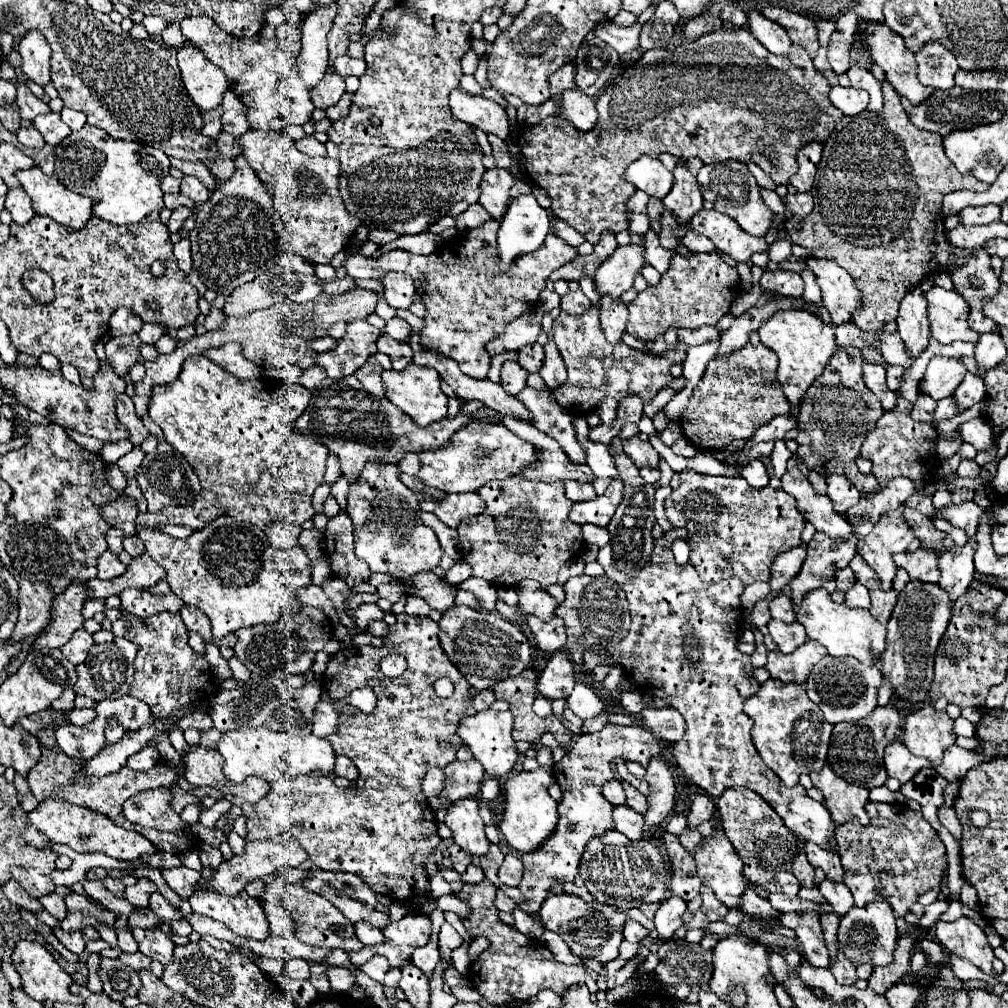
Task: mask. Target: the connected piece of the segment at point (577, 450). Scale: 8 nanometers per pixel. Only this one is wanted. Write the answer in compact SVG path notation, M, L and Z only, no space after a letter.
M526 387L516 397L526 405L528 413L532 417L530 423L536 429L540 429L542 433L556 439L572 461L586 463L586 451L576 439L576 431L572 427L570 413L564 413L564 409L560 409L560 405L556 405L556 399L552 397L552 393L548 389L536 391L532 387Z

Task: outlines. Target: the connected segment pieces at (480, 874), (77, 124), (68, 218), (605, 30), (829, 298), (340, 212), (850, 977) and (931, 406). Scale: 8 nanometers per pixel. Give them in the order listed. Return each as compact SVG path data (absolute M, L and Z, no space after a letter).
M470 865L466 869L466 873L462 875L464 883L476 883L476 881L482 881L482 879L484 879L484 869L480 869L480 865Z
M64 107L64 109L62 109L62 121L64 121L72 131L78 131L78 129L87 122L87 117L82 111L74 111L74 109Z
M40 167L16 171L16 179L32 199L38 215L48 215L70 229L82 229L92 217L92 199L72 193L56 177L44 175Z
M602 21L596 29L594 29L594 33L602 41L606 41L610 47L614 47L620 55L626 55L626 53L636 51L640 47L640 27L638 27L638 23L632 25L632 27L618 27L612 21Z
M808 259L808 267L816 275L816 283L822 289L824 307L830 311L834 325L854 321L854 313L862 305L862 291L850 273L838 267L834 261Z
M250 129L240 135L238 141L244 149L242 155L272 195L274 209L280 213L290 237L290 251L310 263L330 263L332 257L350 243L360 225L360 221L344 209L338 191L340 163L330 157L310 157L300 153L294 141L278 131Z
M838 951L838 959L830 965L830 971L832 971L832 975L836 977L836 981L840 983L840 985L852 985L852 983L856 983L856 969L854 969L854 965L844 957L844 953L840 953Z
M918 395L916 403L912 407L912 419L930 423L934 419L934 411L936 411L936 401L932 401L932 397L928 397L928 395Z

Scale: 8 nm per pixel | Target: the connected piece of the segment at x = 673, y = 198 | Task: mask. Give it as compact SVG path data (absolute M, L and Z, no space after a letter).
M680 157L674 169L674 187L664 197L664 207L678 215L680 221L690 221L694 213L702 209L702 193L696 177L690 173L686 159Z

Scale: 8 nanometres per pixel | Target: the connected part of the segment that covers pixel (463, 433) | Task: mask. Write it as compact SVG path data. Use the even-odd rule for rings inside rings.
M472 423L460 429L444 449L436 451L422 451L420 461L422 467L418 477L436 489L446 493L460 493L460 491L474 491L480 489L484 483L492 479L508 479L516 475L524 465L536 459L536 447L518 439L512 431L504 425L490 425L490 423Z

